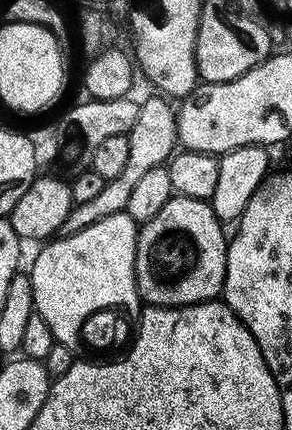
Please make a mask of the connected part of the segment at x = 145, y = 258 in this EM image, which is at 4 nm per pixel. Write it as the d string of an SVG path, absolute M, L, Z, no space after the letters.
M176 194L170 200L166 200L166 204L158 212L158 216L154 216L154 220L143 223L139 227L136 236L136 287L140 293L141 299L149 306L189 306L190 304L198 304L199 302L211 302L219 299L224 293L224 281L226 280L226 256L228 255L229 239L224 238L225 227L222 225L218 215L212 210L211 201L203 198L191 198L190 196L182 196Z

